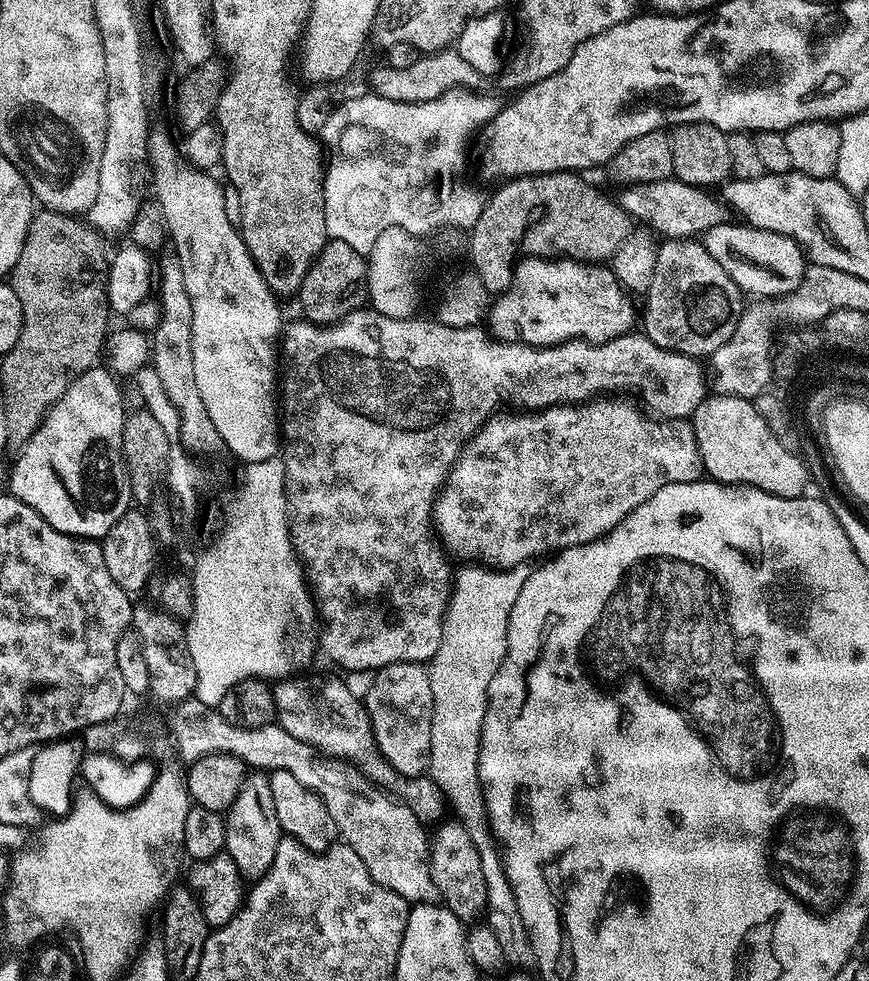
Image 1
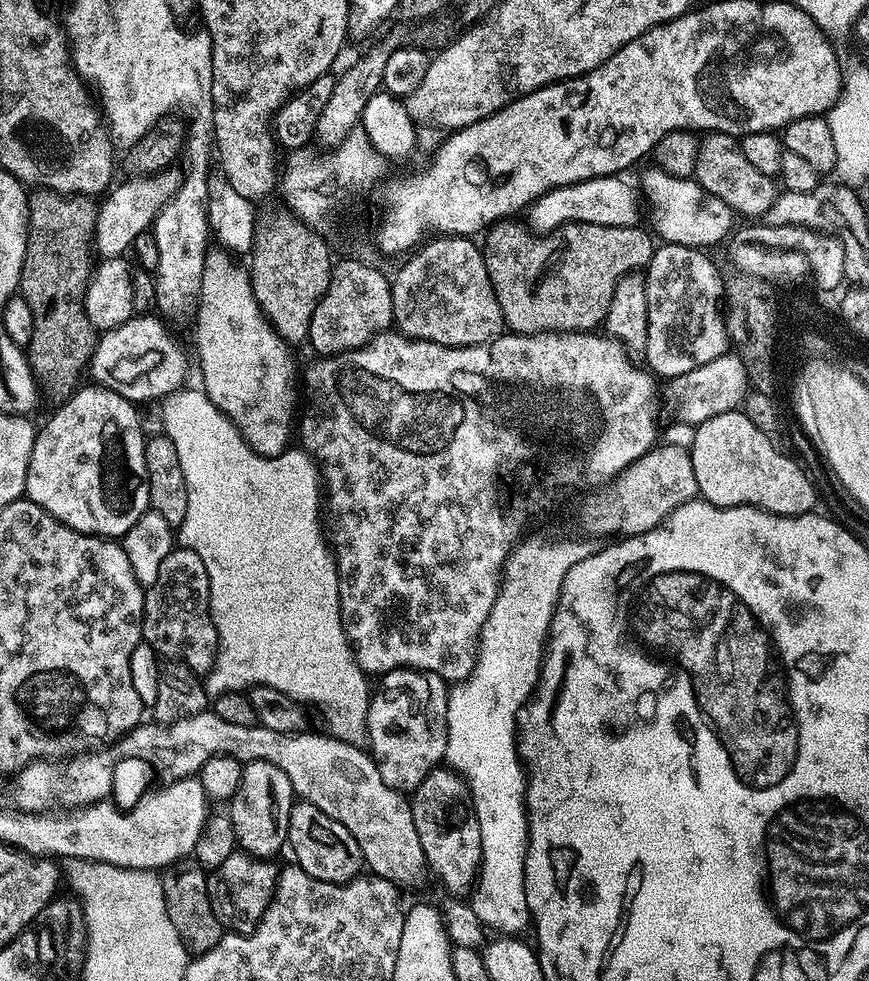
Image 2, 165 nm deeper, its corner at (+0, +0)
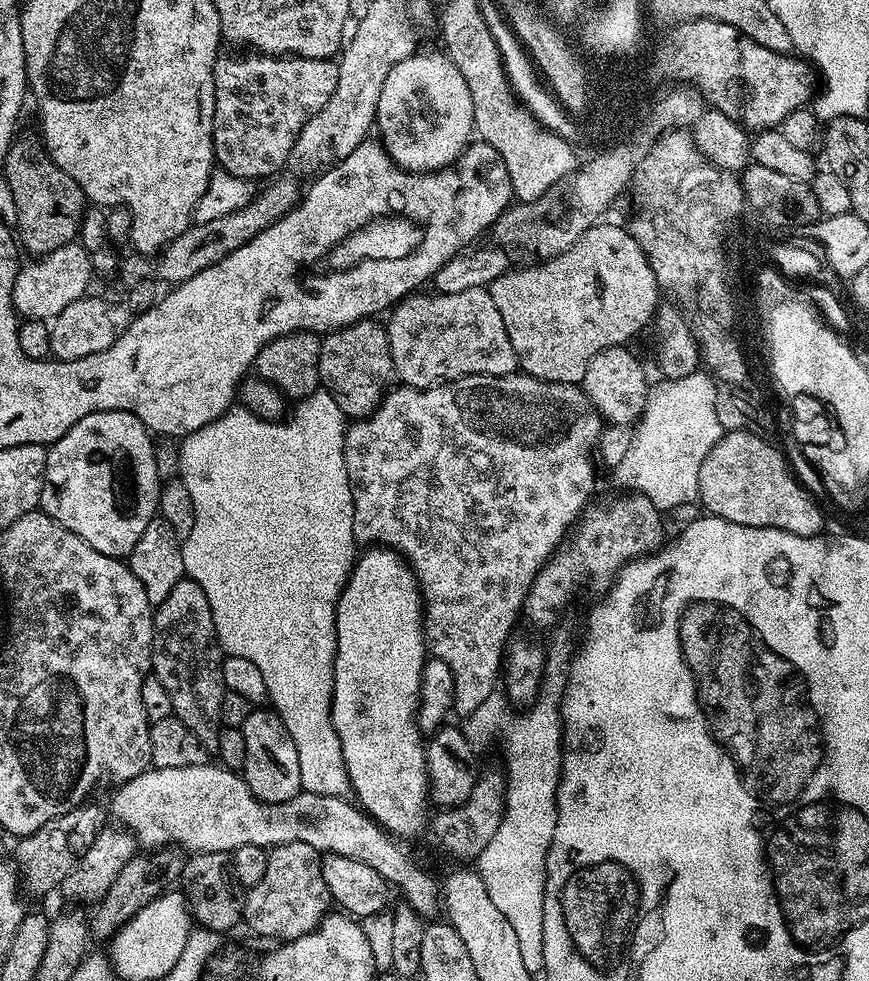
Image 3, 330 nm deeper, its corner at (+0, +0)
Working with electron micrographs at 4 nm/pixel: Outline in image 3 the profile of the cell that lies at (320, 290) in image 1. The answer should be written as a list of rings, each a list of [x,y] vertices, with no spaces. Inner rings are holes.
[[[369,318],[359,320],[357,324],[347,324],[345,328],[327,333],[320,341],[318,370],[322,388],[333,396],[345,417],[352,420],[362,420],[376,409],[396,375],[388,329],[378,321]]]

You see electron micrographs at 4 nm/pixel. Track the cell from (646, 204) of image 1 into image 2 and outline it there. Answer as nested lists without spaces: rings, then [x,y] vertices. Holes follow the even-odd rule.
[[[623,175],[595,176],[592,180],[583,180],[577,184],[567,184],[561,188],[551,188],[529,204],[527,227],[533,233],[552,232],[563,229],[569,224],[597,224],[598,226],[633,227],[637,223],[640,200],[635,187],[632,188],[624,181]]]

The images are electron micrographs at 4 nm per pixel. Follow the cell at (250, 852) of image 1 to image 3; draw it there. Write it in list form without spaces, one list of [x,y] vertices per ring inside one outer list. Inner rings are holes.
[[[253,710],[246,718],[243,730],[246,738],[246,762],[242,775],[249,790],[267,804],[286,802],[298,795],[302,791],[298,750],[294,747],[294,738],[290,738],[282,718],[272,710]]]

